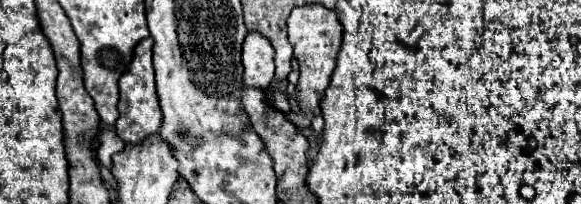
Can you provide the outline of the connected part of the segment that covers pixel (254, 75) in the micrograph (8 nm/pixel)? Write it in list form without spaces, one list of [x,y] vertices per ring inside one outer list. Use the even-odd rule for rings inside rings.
[[[250,31],[242,47],[242,63],[244,85],[266,89],[274,79],[274,51],[268,37],[258,31]]]

